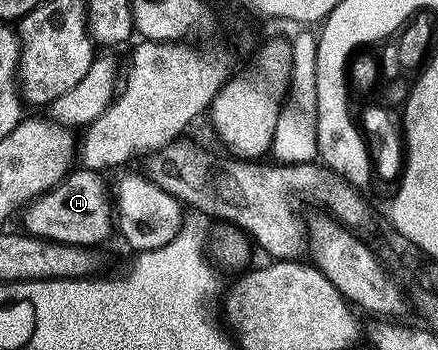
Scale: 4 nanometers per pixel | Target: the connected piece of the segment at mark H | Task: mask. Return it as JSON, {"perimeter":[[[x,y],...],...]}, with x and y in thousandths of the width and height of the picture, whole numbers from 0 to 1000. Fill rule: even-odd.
{"perimeter":[[[164,483],[128,531],[98,546],[50,591],[53,646],[80,680],[110,680],[169,703],[224,706],[258,669],[258,566],[249,531],[212,486]]]}

